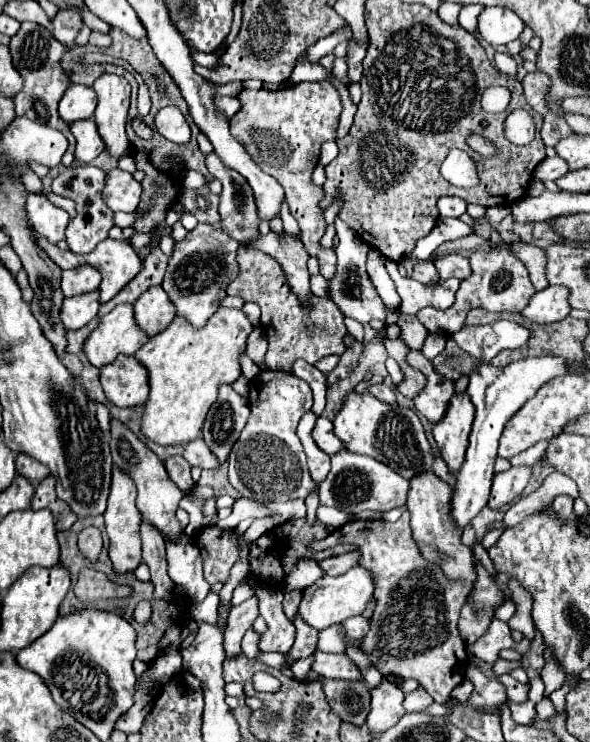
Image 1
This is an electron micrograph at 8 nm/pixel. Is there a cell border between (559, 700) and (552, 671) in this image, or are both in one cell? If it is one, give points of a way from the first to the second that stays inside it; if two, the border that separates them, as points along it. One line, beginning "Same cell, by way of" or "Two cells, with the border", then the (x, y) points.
Two cells, with the border (550, 698), (552, 693), (555, 693), (557, 690), (560, 690), (561, 687), (563, 687), (566, 679)

